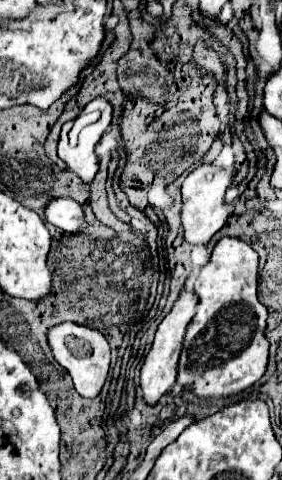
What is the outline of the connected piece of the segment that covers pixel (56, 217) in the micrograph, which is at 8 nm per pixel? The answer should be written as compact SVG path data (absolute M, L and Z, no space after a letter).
M53 198L45 206L45 220L63 232L77 232L83 224L83 210L71 198Z

